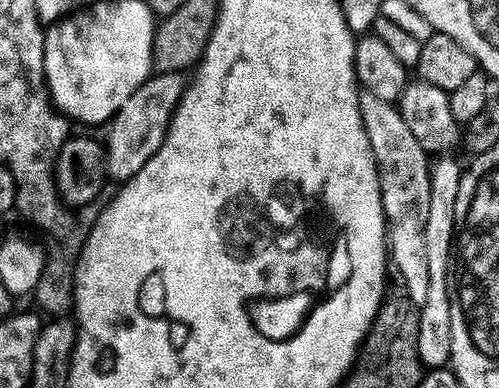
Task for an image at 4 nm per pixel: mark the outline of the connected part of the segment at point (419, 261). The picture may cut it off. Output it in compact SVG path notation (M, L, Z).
M361 91L360 113L376 159L390 260L395 271L397 268L404 279L401 281L406 294L412 299L413 304L419 306L426 302L426 292L430 290L430 270L426 267L426 210L430 202L430 156L418 142L418 138L414 138L410 126L406 126L406 118L402 118L399 107L393 101L383 100L374 94Z

